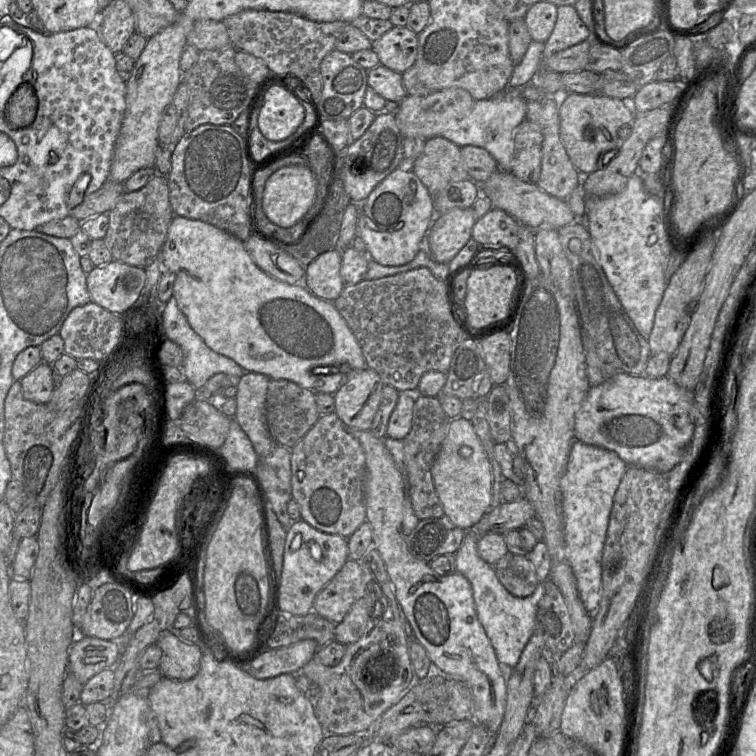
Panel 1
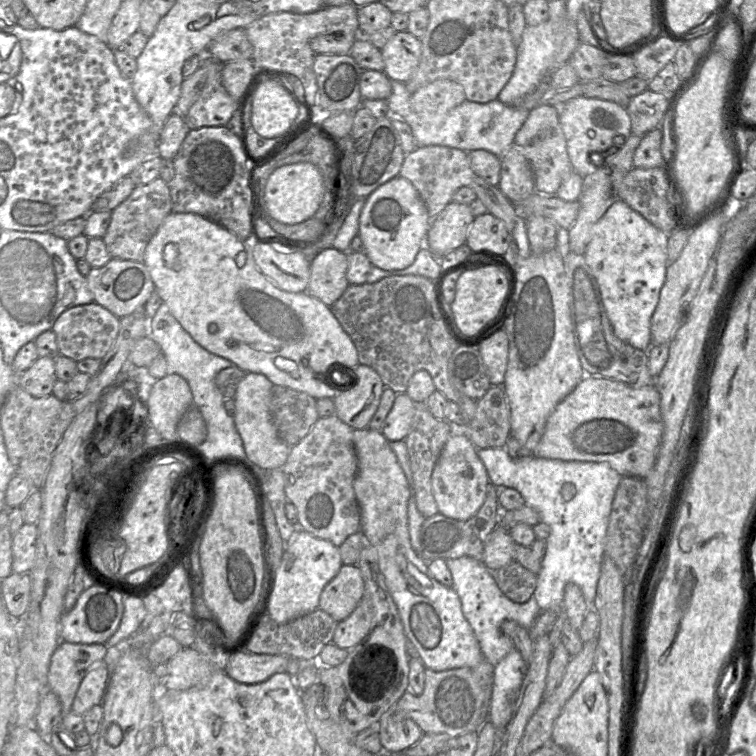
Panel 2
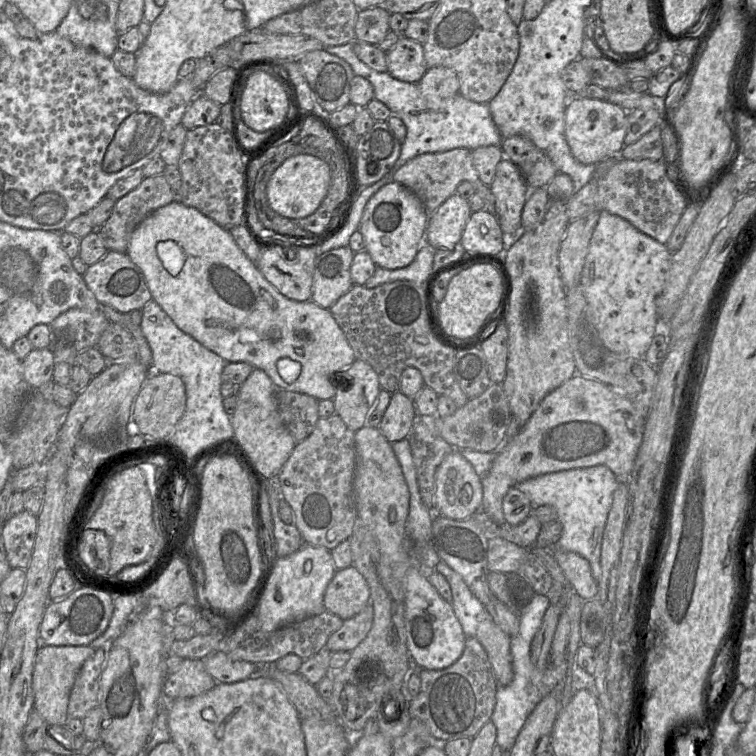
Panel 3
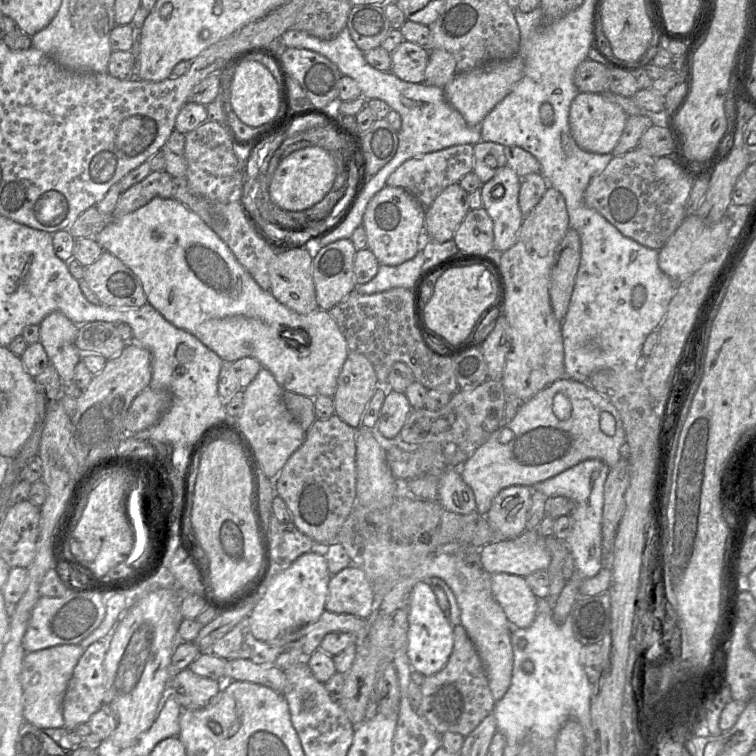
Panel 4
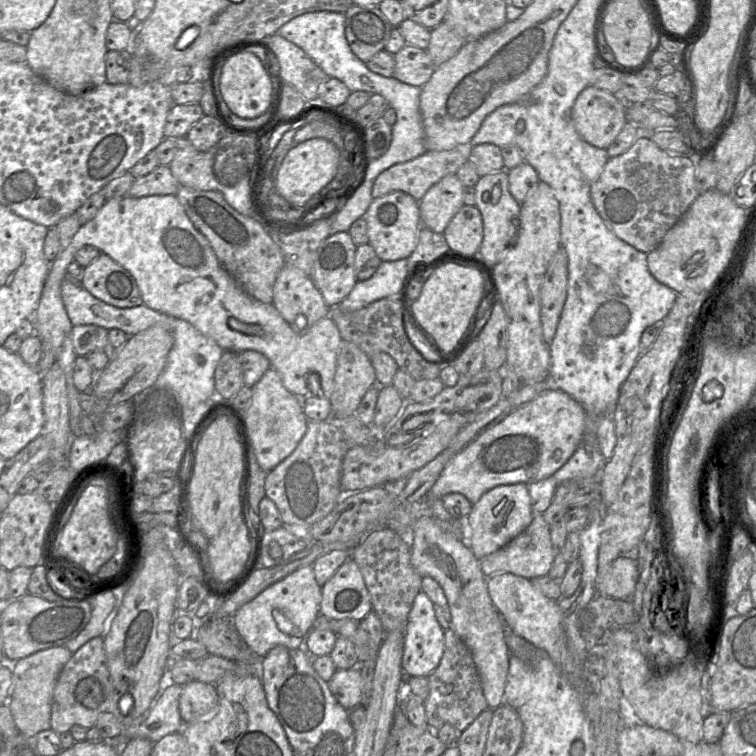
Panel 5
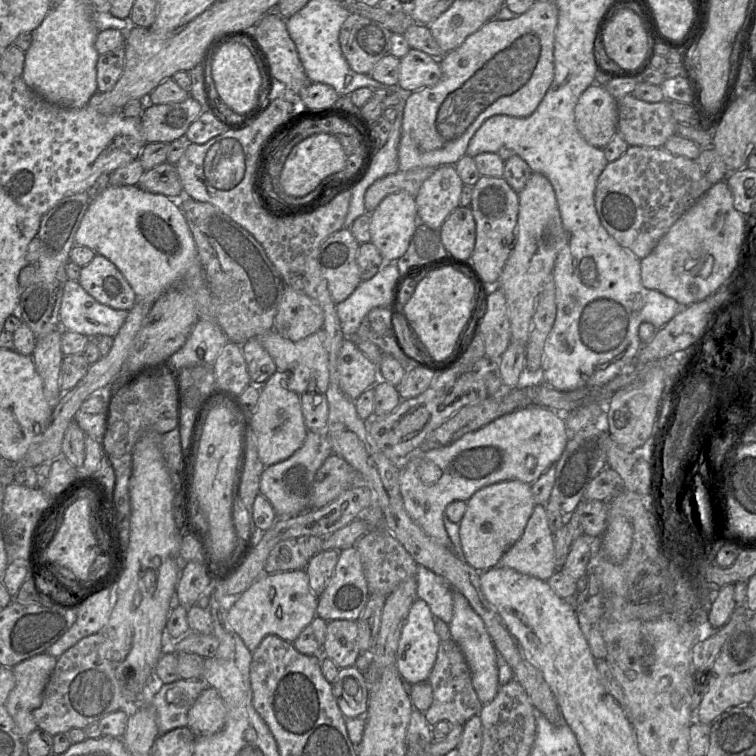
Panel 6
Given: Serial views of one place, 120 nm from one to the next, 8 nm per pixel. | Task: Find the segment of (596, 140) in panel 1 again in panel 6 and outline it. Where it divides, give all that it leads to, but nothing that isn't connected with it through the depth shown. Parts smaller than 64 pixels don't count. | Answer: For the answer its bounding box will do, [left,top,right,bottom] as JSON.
[574,83,618,148]

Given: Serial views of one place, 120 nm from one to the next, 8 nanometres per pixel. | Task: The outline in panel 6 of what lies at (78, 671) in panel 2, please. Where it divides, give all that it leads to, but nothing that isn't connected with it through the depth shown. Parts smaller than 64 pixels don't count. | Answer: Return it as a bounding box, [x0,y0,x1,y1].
[4,652,57,741]

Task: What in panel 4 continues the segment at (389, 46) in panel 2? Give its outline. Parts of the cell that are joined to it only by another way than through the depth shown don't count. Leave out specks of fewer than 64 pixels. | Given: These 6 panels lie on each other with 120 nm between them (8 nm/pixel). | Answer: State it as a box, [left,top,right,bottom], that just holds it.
[391,40,429,83]

